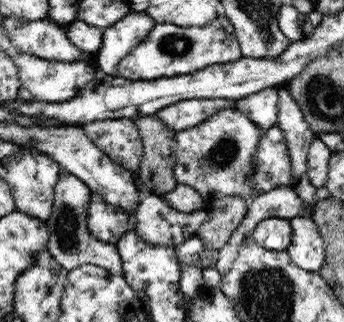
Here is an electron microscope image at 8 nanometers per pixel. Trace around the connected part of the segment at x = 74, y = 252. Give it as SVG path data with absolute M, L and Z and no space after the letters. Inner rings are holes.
M64 172L55 188L51 215L44 225L48 229L46 251L52 260L65 271L74 270L82 265L101 266L112 274L122 275L122 261L116 245L98 240L87 227L88 208L91 202L91 191L82 180Z

